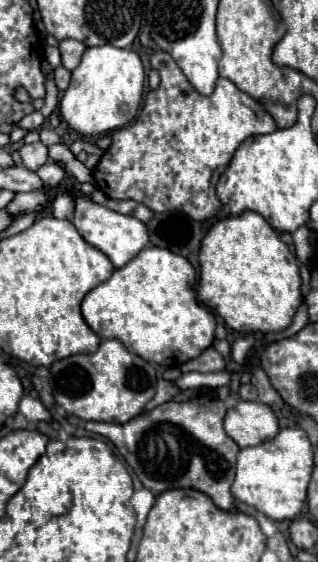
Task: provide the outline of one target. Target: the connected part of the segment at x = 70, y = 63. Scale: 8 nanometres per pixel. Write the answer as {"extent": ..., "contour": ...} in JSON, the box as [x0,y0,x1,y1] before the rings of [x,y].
{"extent":[59,40,85,70],"contour":[[[63,40],[59,44],[59,50],[61,50],[61,58],[63,58],[63,66],[67,70],[73,70],[77,68],[77,64],[81,62],[81,56],[85,52],[85,44],[79,42],[79,40]]]}

